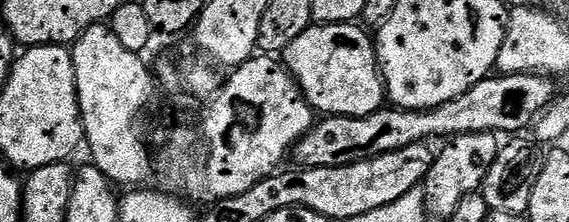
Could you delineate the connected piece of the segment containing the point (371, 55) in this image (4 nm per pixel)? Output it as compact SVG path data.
M360 23L314 24L291 42L287 50L281 54L281 60L292 73L310 108L320 115L363 118L375 114L386 103L385 82L381 79L381 66L377 62L375 40Z

